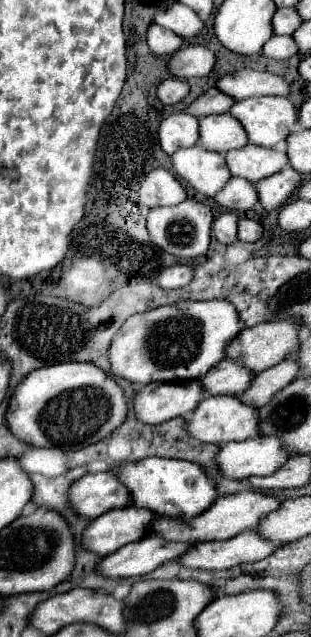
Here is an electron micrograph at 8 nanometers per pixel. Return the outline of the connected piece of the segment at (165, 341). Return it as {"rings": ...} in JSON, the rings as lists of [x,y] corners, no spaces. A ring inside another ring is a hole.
{"rings":[[[229,300],[179,302],[159,306],[145,314],[131,316],[111,342],[109,362],[117,378],[133,384],[201,380],[205,372],[217,366],[231,340],[241,332],[241,318]]]}

